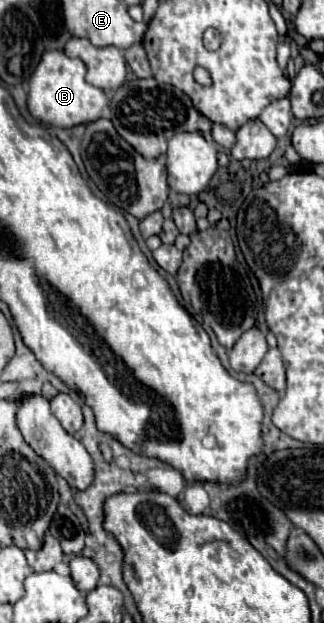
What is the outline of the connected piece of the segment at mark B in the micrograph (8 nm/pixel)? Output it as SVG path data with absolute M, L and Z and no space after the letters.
M59 50L45 52L33 78L29 80L29 112L43 124L73 128L77 124L95 122L101 116L101 110L107 106L107 96L101 88L91 86L85 80L87 68L81 60L69 58Z

